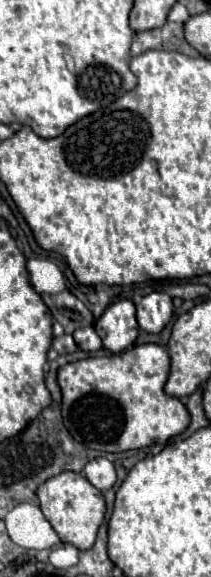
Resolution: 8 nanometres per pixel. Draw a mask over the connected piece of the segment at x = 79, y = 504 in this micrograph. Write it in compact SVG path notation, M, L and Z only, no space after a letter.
M62 472L62 474L46 480L46 484L38 486L36 496L40 500L40 508L46 516L46 520L52 524L52 528L56 530L58 538L64 544L72 544L78 550L92 548L98 528L104 522L104 512L106 512L104 496L98 488L94 488L82 474Z

